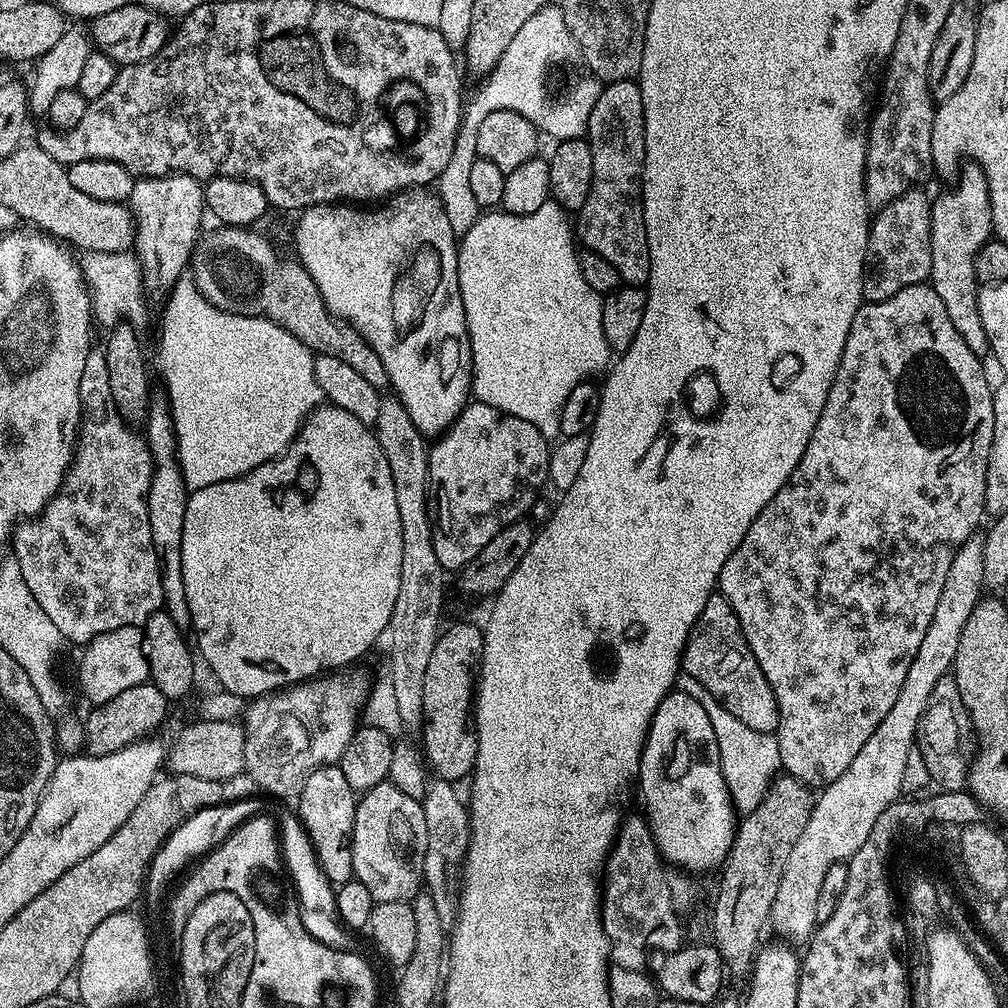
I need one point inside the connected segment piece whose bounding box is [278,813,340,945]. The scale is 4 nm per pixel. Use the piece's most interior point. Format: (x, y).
(316, 895)

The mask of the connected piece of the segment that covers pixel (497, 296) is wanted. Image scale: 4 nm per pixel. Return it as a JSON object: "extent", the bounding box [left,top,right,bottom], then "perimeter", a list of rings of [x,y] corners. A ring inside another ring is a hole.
{"extent":[458,202,610,442],"perimeter":[[[555,202],[538,206],[534,214],[525,216],[489,211],[481,215],[474,229],[476,284],[472,284],[468,262],[458,266],[458,286],[472,347],[471,395],[479,403],[530,422],[549,442],[560,436],[562,406],[570,398],[570,390],[596,378],[592,376],[603,373],[610,364],[610,349],[602,330],[602,296],[590,290],[586,278],[582,278],[574,228],[567,218],[565,209]]]}

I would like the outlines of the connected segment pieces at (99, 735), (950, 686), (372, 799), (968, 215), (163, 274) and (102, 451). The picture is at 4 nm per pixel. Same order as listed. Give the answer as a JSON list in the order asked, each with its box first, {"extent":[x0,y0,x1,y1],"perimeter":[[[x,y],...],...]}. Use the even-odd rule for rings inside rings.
[{"extent":[84,682,170,756],"perimeter":[[[150,682],[130,686],[130,690],[122,690],[118,698],[110,698],[110,702],[97,704],[91,709],[92,713],[88,716],[88,721],[84,724],[84,740],[88,743],[86,748],[89,756],[105,756],[114,754],[131,744],[137,744],[138,741],[151,737],[152,732],[164,720],[170,708],[170,702]]]},{"extent":[915,674,974,792],"perimeter":[[[949,674],[938,678],[934,690],[930,693],[930,702],[920,715],[920,724],[916,728],[915,747],[920,749],[926,762],[929,781],[937,789],[945,792],[961,791],[968,783],[968,765],[974,755],[974,733],[972,720],[958,694],[955,675]]]},{"extent":[352,782,426,901],"perimeter":[[[385,782],[357,799],[352,831],[354,877],[370,890],[373,901],[411,901],[421,891],[426,862],[426,814],[421,801]]]},{"extent":[930,162,993,357],"perimeter":[[[964,162],[959,165],[956,185],[949,192],[932,200],[932,233],[930,250],[932,251],[932,289],[942,298],[954,330],[962,334],[962,342],[974,350],[974,354],[983,357],[989,351],[988,335],[982,326],[976,294],[976,255],[982,246],[993,239],[992,207],[988,193],[988,179],[977,164]]]},{"extent":[127,174,206,301],"perimeter":[[[169,174],[166,176],[149,176],[140,178],[132,185],[132,193],[127,203],[130,205],[132,219],[136,222],[136,239],[134,241],[134,255],[139,261],[142,273],[142,284],[154,299],[163,301],[171,293],[173,286],[179,281],[189,267],[192,250],[196,241],[202,235],[200,223],[206,217],[204,203],[204,184],[192,176]]]},{"extent":[14,350,164,646],"perimeter":[[[93,350],[88,355],[86,370],[82,374],[80,383],[80,407],[82,409],[82,431],[78,436],[78,443],[74,448],[74,459],[67,476],[64,477],[64,485],[57,492],[55,498],[44,507],[38,518],[29,519],[21,523],[14,533],[14,558],[19,562],[22,570],[22,578],[26,578],[26,586],[30,586],[30,594],[42,610],[46,610],[50,622],[58,626],[58,630],[64,636],[65,641],[72,640],[77,646],[88,644],[96,636],[101,636],[112,630],[118,630],[124,626],[143,626],[155,612],[164,608],[164,595],[162,594],[162,578],[160,577],[160,556],[154,550],[154,538],[150,538],[150,510],[148,509],[148,495],[150,494],[150,482],[152,481],[152,455],[143,435],[136,436],[131,427],[124,423],[114,406],[114,398],[110,394],[110,378],[106,370],[106,358],[103,351]]]}]

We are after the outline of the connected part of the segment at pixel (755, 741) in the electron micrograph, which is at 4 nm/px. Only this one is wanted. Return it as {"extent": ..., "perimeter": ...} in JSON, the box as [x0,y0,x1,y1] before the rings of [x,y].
{"extent":[675,671,781,817],"perimeter":[[[681,671],[677,675],[675,687],[679,691],[690,694],[690,698],[702,702],[702,710],[706,710],[706,715],[710,717],[710,726],[714,726],[714,738],[718,742],[722,778],[728,787],[732,807],[741,817],[749,816],[758,806],[758,802],[762,802],[772,781],[781,771],[780,751],[775,735],[770,732],[750,730],[750,726],[738,722],[738,718],[734,718],[730,710],[723,708],[714,698],[714,694],[710,694],[710,690],[706,690],[706,686],[698,682],[698,678],[690,678],[690,674]]]}

